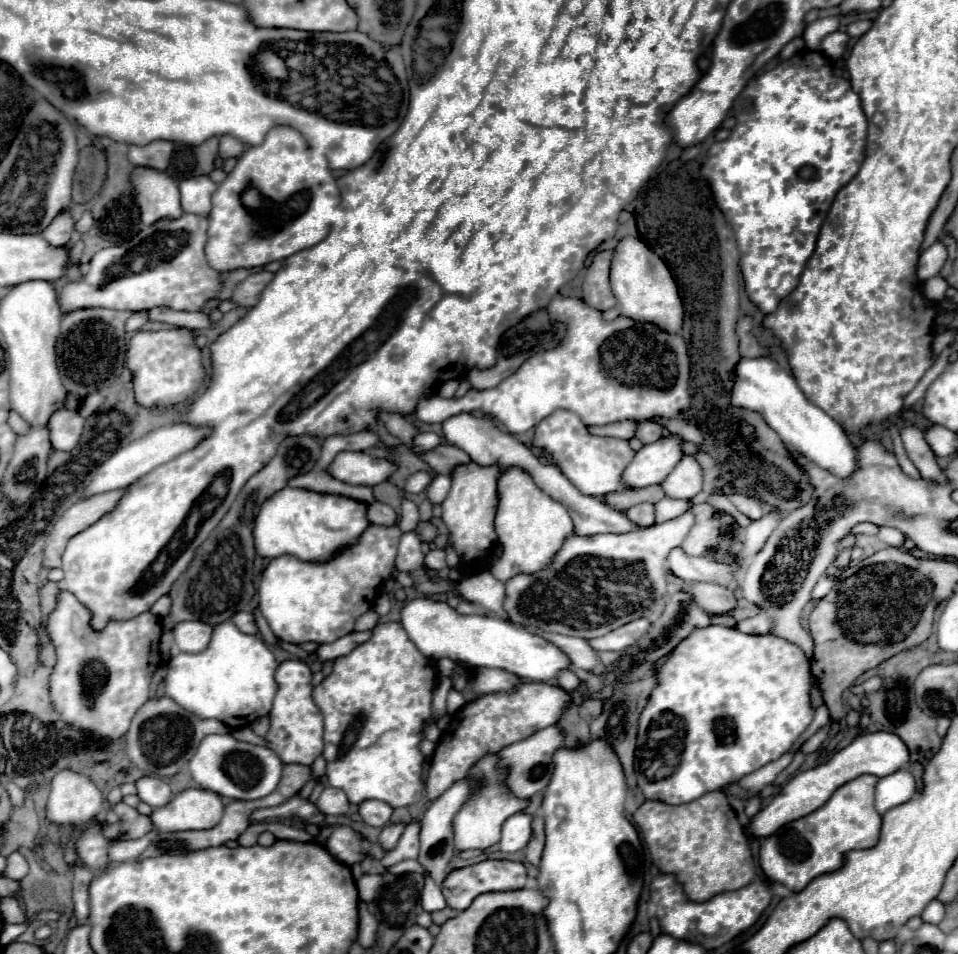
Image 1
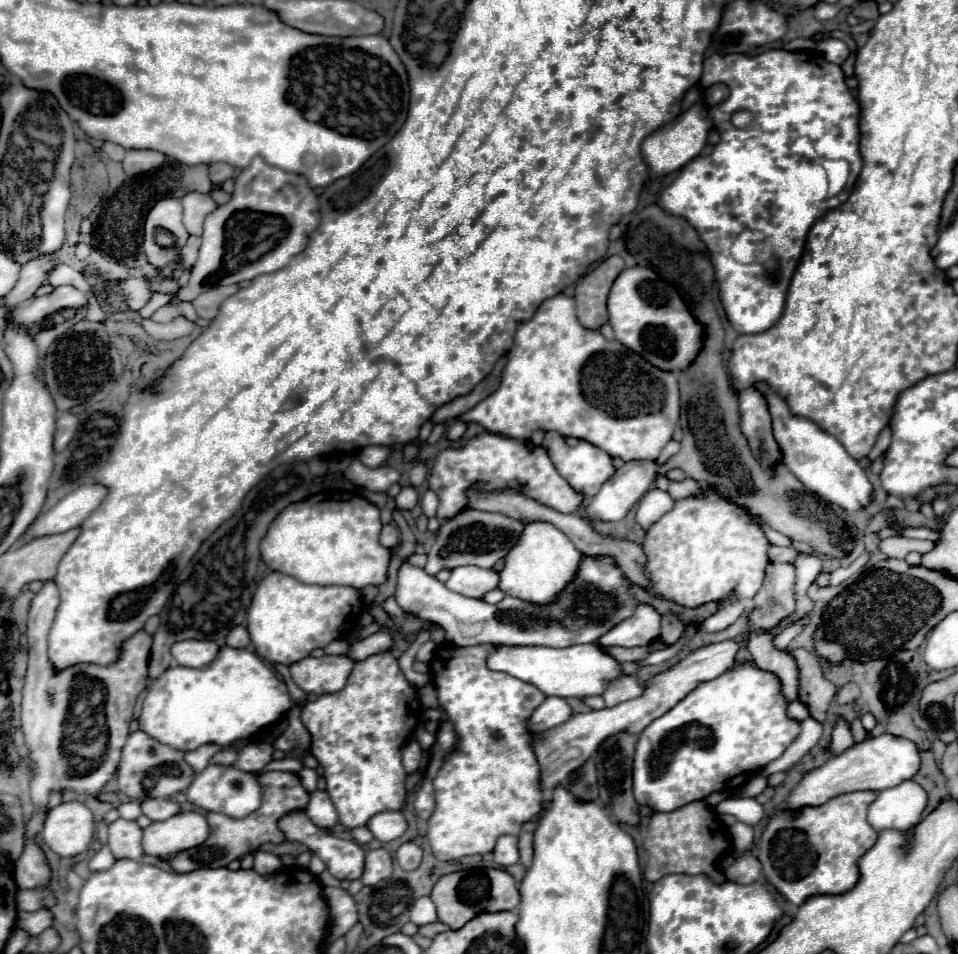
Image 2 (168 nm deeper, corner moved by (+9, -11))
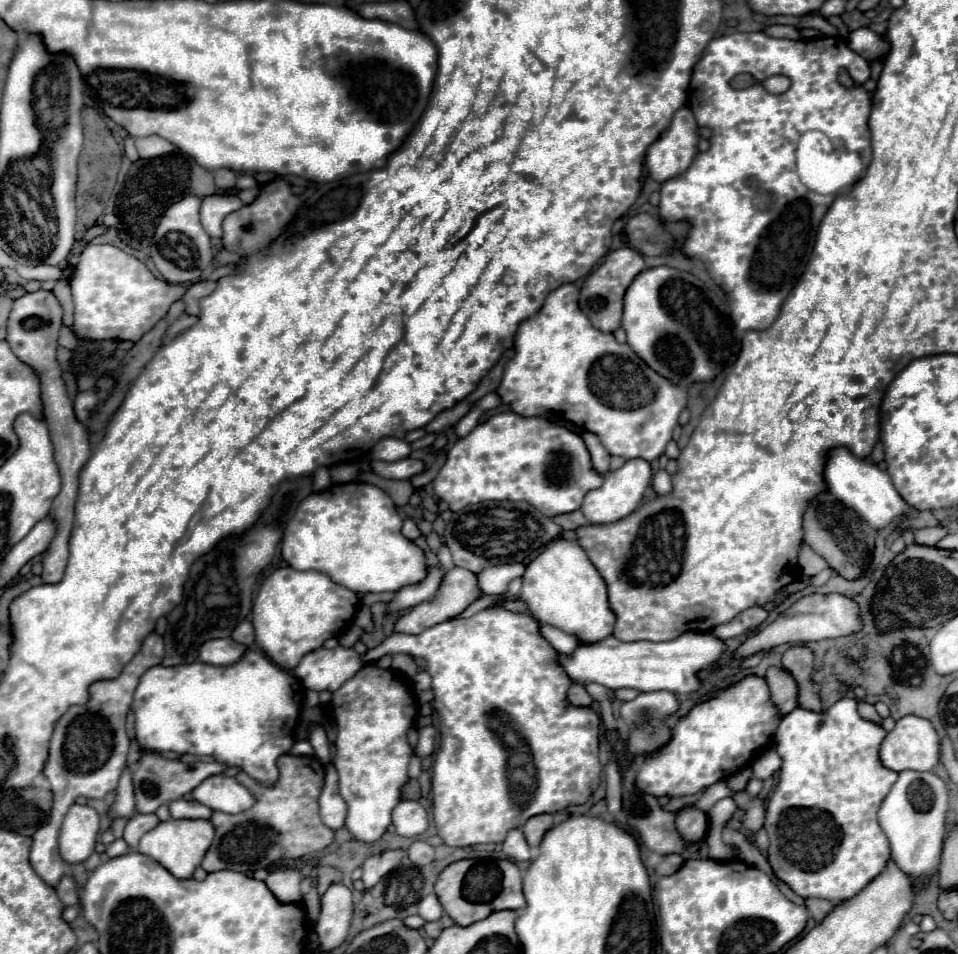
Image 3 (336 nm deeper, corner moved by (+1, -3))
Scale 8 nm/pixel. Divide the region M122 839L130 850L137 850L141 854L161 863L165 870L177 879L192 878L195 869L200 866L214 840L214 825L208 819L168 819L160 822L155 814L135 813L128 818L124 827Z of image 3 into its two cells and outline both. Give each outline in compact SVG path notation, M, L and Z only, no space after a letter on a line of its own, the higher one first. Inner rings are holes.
M135 813L131 818L128 818L122 839L125 840L130 850L137 850L141 836L145 835L148 831L152 831L158 823L160 821L155 814Z
M168 819L141 836L137 851L161 863L177 879L192 878L214 840L214 825L208 819Z

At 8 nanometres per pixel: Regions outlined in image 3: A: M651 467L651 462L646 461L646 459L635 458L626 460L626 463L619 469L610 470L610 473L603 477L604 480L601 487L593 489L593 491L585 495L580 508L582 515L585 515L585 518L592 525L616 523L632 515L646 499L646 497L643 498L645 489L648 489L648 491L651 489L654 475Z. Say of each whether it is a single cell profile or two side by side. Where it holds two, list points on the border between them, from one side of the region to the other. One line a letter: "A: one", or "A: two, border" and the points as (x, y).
A: one

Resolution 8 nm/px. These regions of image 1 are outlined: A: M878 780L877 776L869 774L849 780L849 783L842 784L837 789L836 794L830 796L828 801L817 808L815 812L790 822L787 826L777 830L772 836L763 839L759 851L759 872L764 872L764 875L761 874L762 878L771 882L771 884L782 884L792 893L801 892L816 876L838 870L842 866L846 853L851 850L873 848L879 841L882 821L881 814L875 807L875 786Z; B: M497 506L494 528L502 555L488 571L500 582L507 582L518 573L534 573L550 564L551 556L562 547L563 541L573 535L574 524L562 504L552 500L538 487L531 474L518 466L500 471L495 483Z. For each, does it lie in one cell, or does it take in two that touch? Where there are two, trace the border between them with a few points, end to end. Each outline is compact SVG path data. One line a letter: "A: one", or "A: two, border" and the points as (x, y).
A: one
B: one

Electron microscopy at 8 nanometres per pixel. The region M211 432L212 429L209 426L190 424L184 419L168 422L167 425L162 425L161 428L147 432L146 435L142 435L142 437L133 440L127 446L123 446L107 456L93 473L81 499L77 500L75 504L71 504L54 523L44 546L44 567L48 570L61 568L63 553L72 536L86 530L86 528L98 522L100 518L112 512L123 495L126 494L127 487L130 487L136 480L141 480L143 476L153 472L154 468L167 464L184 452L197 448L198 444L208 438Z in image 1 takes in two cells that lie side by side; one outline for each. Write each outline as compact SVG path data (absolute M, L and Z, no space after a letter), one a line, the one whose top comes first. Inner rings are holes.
M184 419L168 422L167 425L162 425L161 428L147 432L146 435L142 435L142 437L133 440L127 446L119 448L101 461L97 470L93 473L88 486L85 487L82 497L109 492L117 488L127 489L136 480L141 480L143 476L153 472L154 468L167 464L170 460L174 460L174 458L184 454L184 452L197 448L198 444L202 443L202 440L210 436L211 432L212 429L209 426L190 424L184 421Z
M117 488L93 496L81 497L59 516L44 546L43 565L46 569L61 568L61 559L70 538L92 526L119 504L127 489Z

